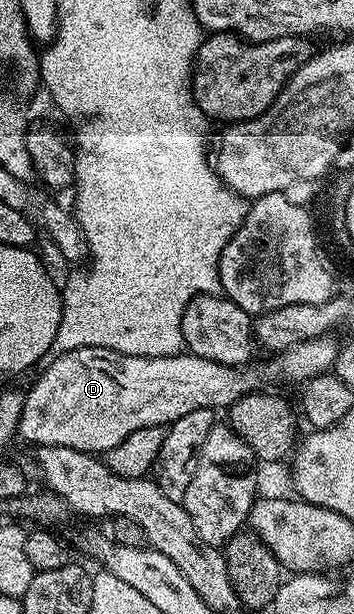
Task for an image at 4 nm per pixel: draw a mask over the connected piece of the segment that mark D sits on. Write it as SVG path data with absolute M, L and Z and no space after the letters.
M322 336L316 340L309 342L297 342L297 346L293 346L289 350L280 352L270 357L268 364L263 364L254 372L251 366L232 366L229 364L218 364L217 362L209 362L209 358L201 358L200 356L192 356L190 354L180 354L177 356L130 356L129 354L121 354L114 352L108 348L82 348L81 350L69 350L62 352L61 355L54 357L50 362L51 365L40 374L35 380L35 385L31 389L26 389L23 398L23 409L21 410L21 418L17 429L18 439L21 441L28 440L31 446L65 446L73 450L81 450L92 454L105 454L113 446L117 446L117 442L125 442L125 438L129 438L129 434L133 434L133 430L145 430L149 426L157 426L158 428L169 426L177 418L185 418L185 414L189 414L189 410L201 410L202 408L210 408L212 410L230 409L231 405L237 402L237 398L248 396L250 392L256 391L255 376L259 380L288 380L296 386L302 385L308 380L312 380L314 376L326 373L328 369L335 363L335 353L337 344L331 341L331 338Z

